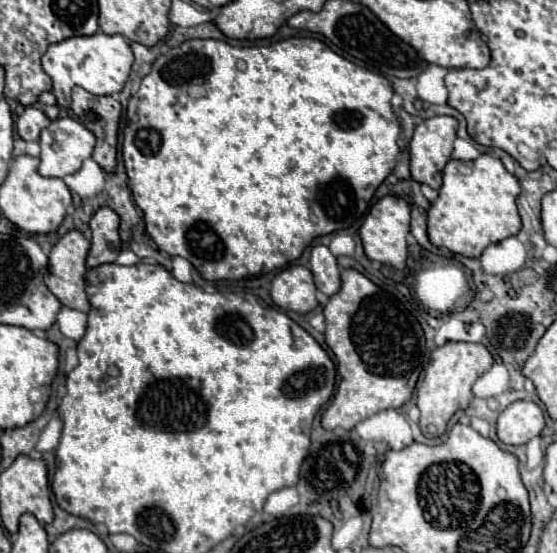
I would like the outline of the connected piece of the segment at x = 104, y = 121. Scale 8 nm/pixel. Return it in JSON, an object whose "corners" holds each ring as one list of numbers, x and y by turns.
{"corners":[[76,86,72,92,72,112,96,136,92,158,106,174,112,174,116,170,120,102,112,96,94,96]]}

